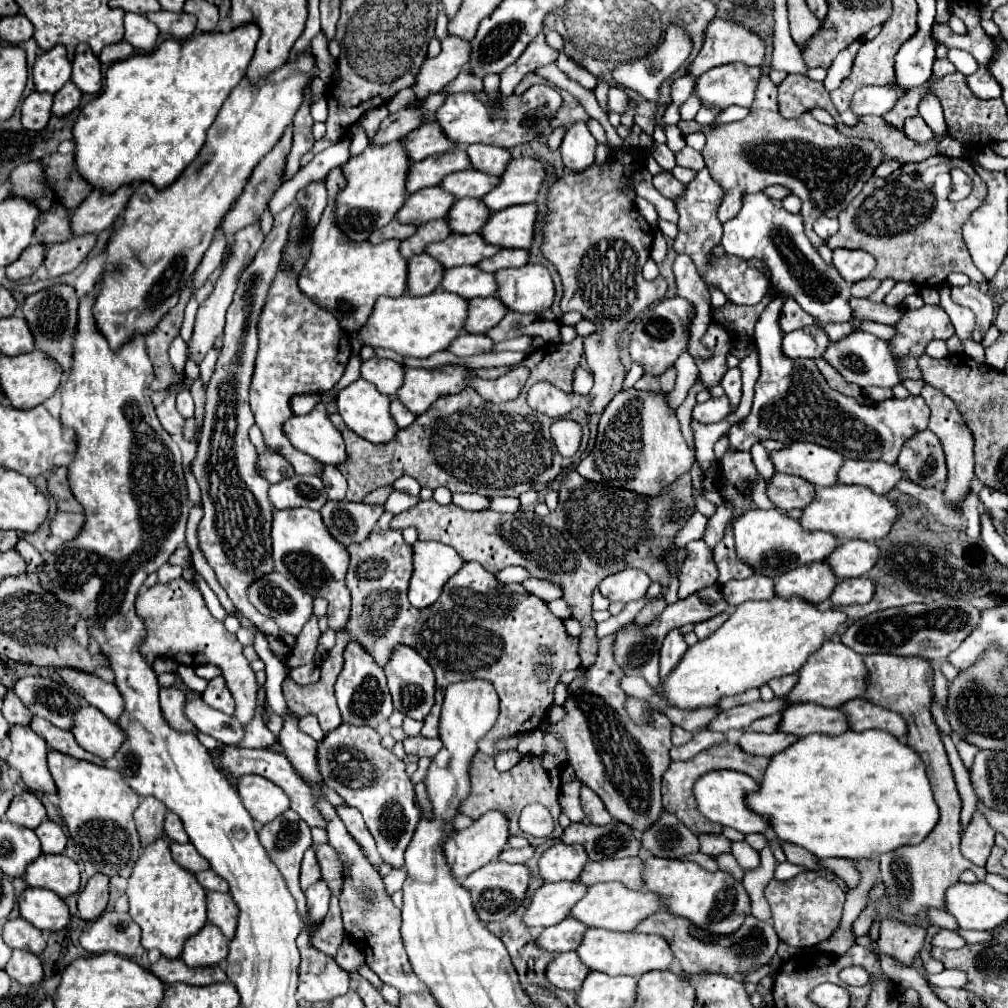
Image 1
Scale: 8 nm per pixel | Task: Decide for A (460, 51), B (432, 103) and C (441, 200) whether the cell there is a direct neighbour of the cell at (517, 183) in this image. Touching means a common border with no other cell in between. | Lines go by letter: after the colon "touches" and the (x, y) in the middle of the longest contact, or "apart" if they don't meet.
A: apart
B: apart
C: apart

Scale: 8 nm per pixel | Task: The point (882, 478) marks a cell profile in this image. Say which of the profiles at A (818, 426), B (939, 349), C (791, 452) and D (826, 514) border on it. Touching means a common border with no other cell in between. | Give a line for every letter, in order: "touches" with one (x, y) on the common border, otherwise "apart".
A: touches (871, 460)
B: apart
C: touches (839, 470)
D: touches (866, 486)

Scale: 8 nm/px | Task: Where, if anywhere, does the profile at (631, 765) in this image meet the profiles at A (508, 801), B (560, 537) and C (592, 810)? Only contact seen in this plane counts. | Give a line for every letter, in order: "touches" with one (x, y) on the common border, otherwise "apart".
A: touches (560, 742)
B: touches (595, 658)
C: touches (601, 801)

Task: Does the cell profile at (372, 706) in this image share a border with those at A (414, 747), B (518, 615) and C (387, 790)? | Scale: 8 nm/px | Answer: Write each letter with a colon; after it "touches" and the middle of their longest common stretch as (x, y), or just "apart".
A: apart
B: touches (366, 651)
C: touches (357, 725)

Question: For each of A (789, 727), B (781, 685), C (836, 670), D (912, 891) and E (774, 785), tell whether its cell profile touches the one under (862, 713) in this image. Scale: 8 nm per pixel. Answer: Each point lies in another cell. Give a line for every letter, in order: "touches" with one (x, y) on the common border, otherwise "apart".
A: touches (847, 717)
B: apart
C: touches (851, 699)
D: touches (893, 711)
E: touches (882, 730)

